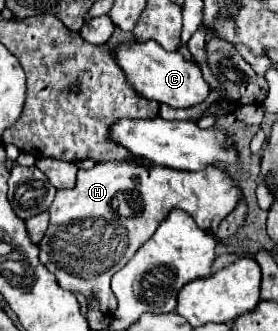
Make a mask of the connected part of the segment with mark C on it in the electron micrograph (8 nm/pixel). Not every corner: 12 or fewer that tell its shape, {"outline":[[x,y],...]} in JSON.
{"outline":[[153,40],[115,52],[135,90],[171,108],[209,96],[201,70]]}

